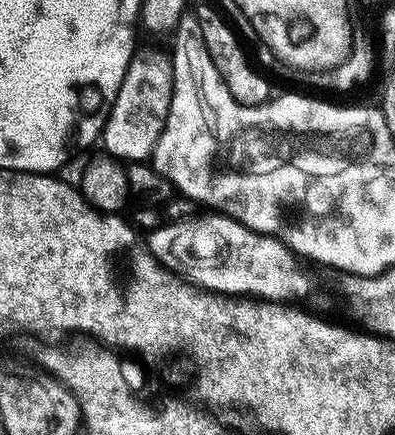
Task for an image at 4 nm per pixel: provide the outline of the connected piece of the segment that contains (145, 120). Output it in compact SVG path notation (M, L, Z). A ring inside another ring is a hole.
M137 47L125 72L124 82L106 120L100 140L103 149L122 162L142 162L153 155L155 144L166 125L174 92L174 65L171 55L156 48Z

